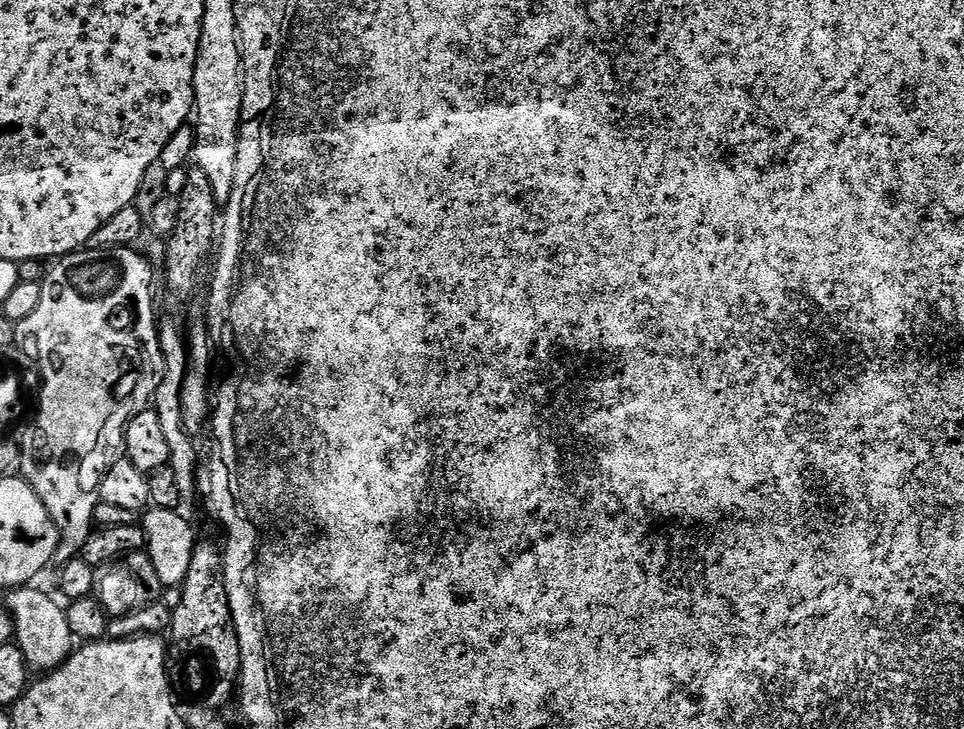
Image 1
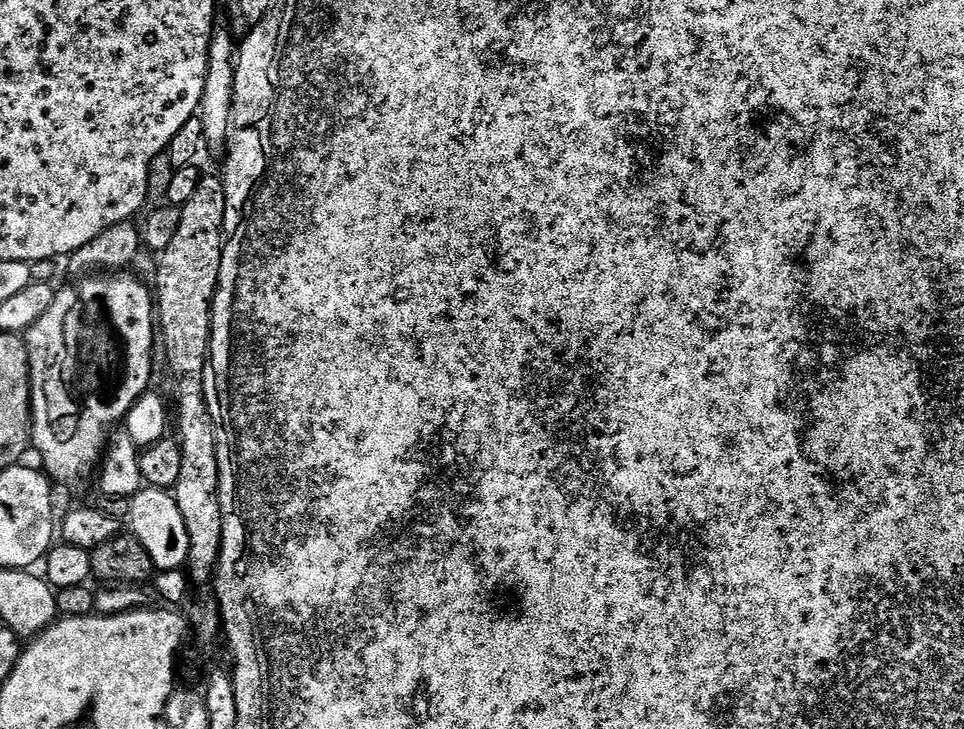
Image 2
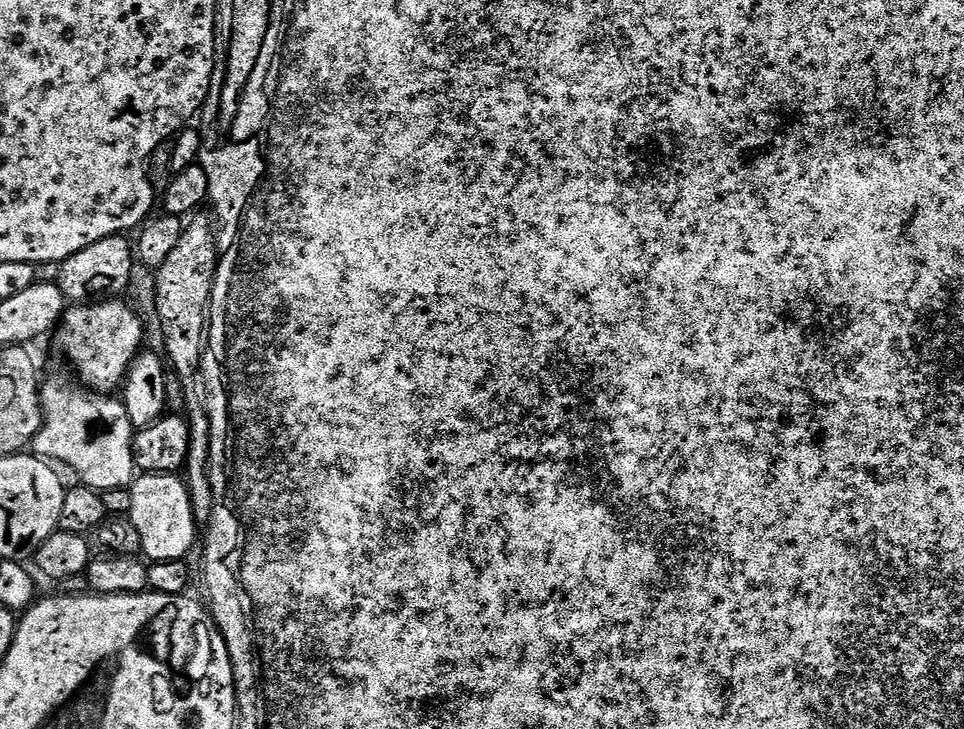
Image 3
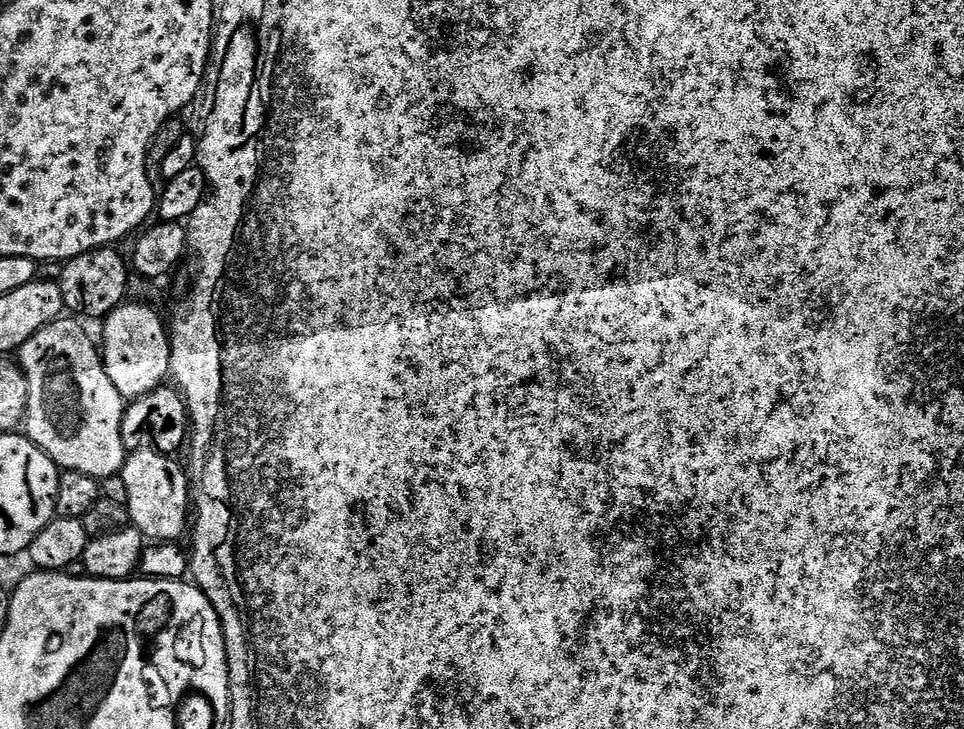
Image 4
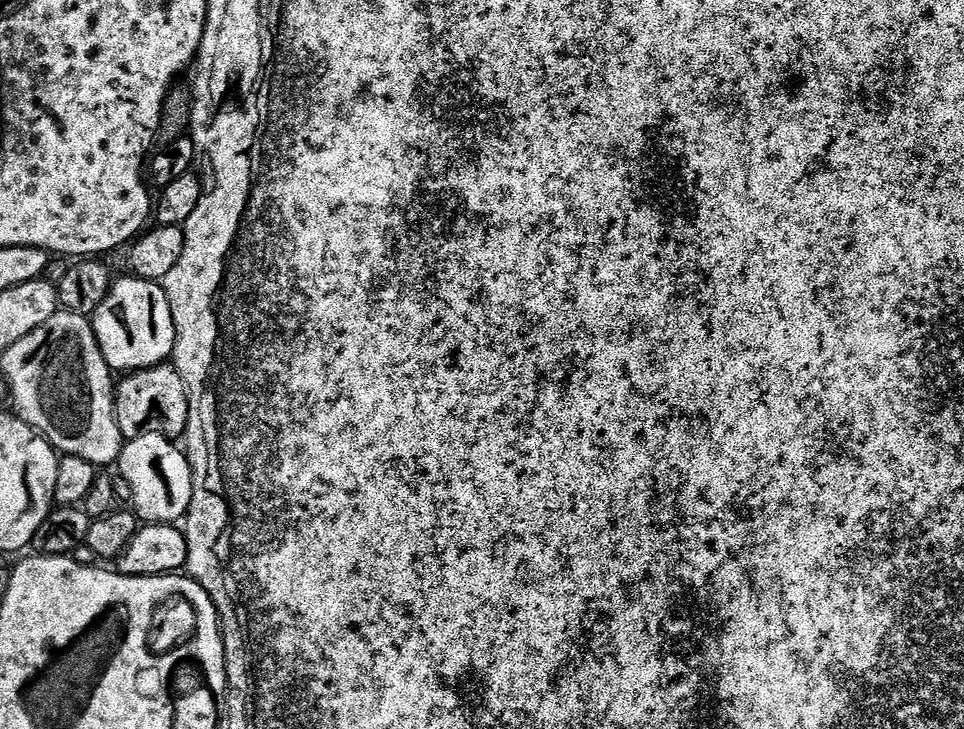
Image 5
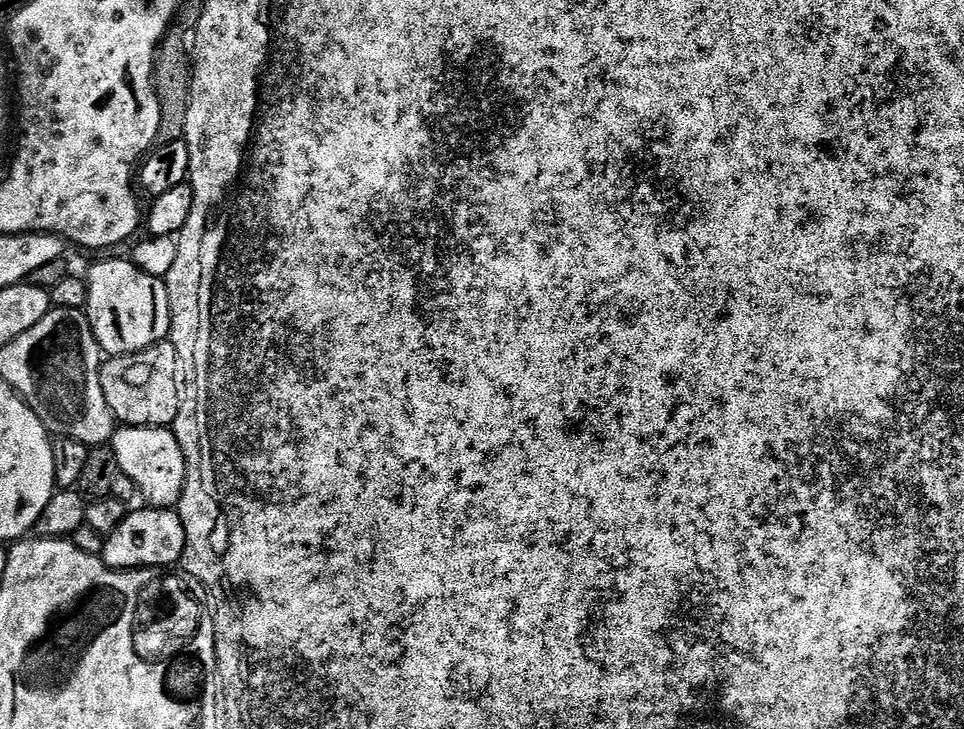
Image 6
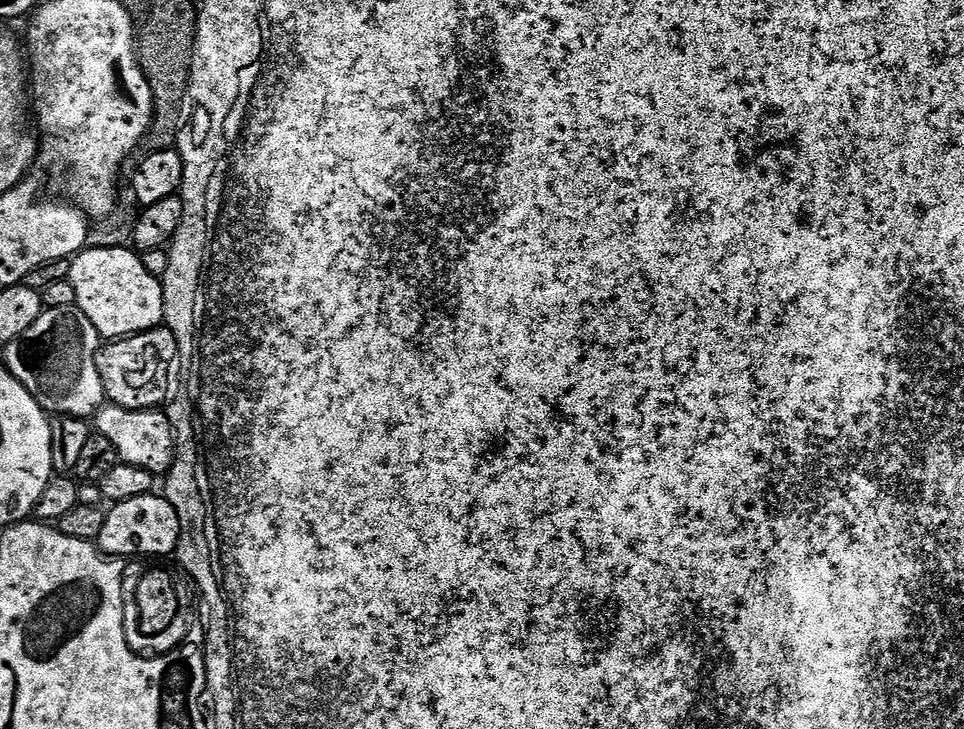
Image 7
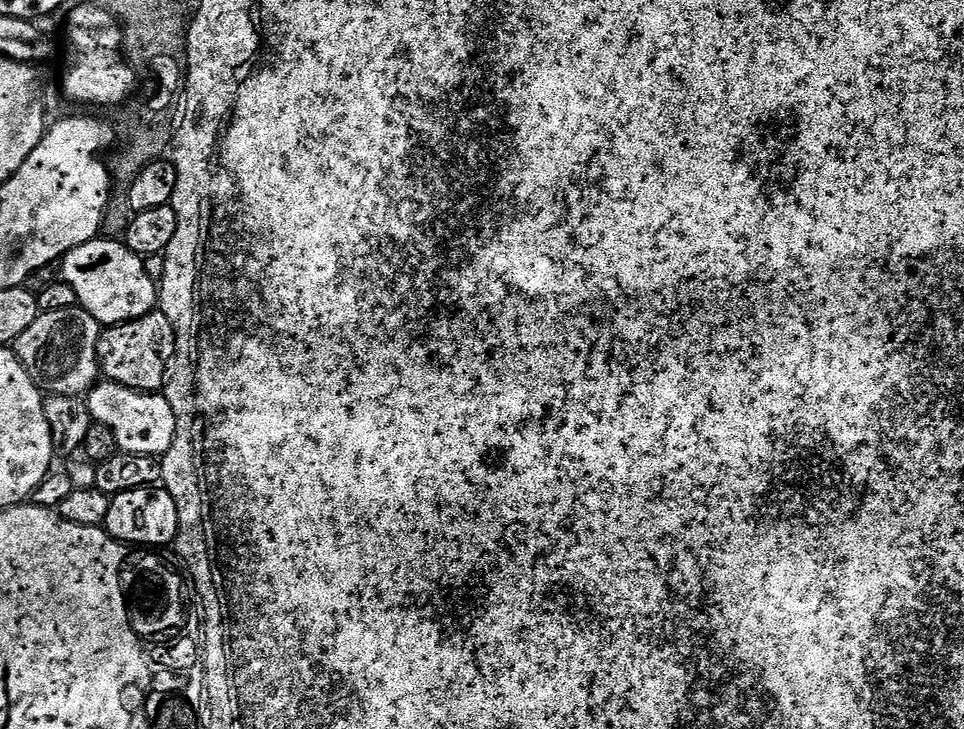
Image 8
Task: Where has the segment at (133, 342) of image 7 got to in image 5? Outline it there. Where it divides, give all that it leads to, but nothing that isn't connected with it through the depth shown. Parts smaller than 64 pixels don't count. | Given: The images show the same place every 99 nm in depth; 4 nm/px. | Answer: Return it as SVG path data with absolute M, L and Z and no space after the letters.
M171 363L121 375L114 388L114 399L118 430L122 430L125 441L146 434L158 434L176 442L188 428L188 390L184 386L184 379Z

